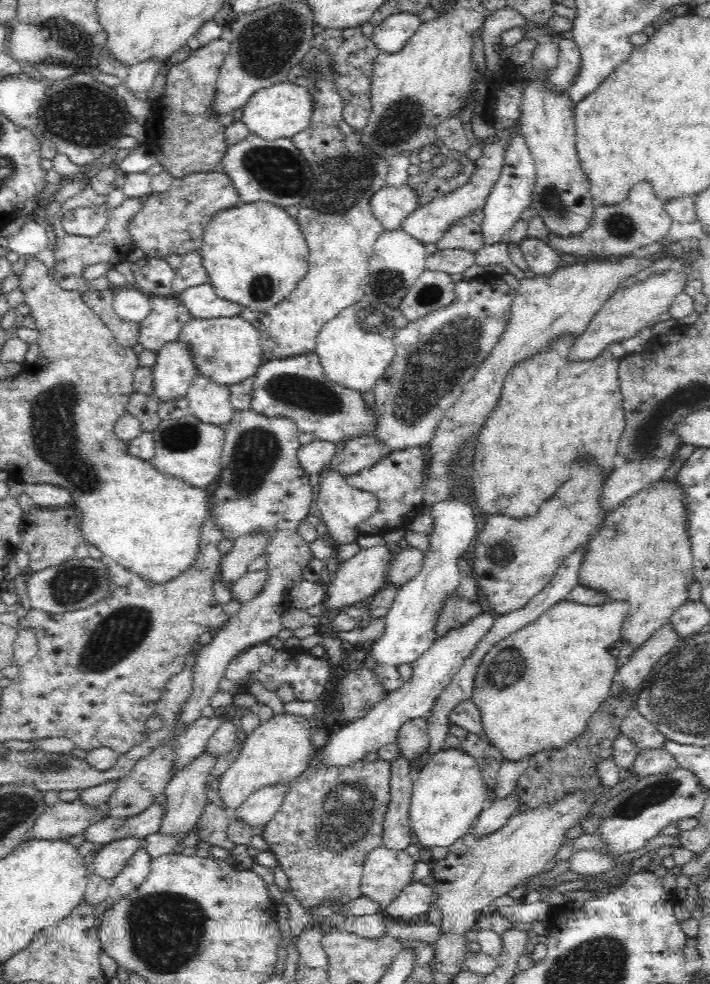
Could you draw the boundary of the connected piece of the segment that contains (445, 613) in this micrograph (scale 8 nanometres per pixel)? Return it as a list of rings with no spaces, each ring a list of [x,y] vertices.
[[[454,594],[452,600],[443,606],[442,612],[436,617],[435,634],[437,636],[445,635],[450,628],[460,627],[469,620],[481,615],[486,608],[480,608],[478,604],[470,604],[466,600],[458,600],[458,596]]]

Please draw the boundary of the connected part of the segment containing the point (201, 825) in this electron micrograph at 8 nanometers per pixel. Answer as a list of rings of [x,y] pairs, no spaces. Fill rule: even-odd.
[[[209,802],[197,822],[198,836],[201,841],[210,842],[213,846],[232,850],[237,844],[230,844],[227,833],[228,824],[229,819],[224,810]]]

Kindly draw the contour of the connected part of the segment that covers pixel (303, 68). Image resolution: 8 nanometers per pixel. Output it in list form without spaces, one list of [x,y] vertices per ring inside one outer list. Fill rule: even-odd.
[[[310,48],[299,64],[290,68],[285,77],[288,82],[305,88],[313,97],[313,112],[310,124],[302,132],[297,132],[291,140],[298,151],[305,157],[306,163],[313,169],[313,186],[310,192],[298,204],[297,223],[305,236],[308,248],[308,268],[304,278],[298,282],[294,291],[290,292],[282,302],[274,304],[266,310],[254,311],[244,308],[238,316],[253,324],[259,332],[261,352],[268,361],[272,359],[288,359],[293,355],[304,355],[314,351],[318,332],[332,320],[342,308],[358,302],[364,296],[365,278],[369,271],[369,262],[373,254],[375,240],[384,232],[382,223],[372,214],[371,200],[374,193],[386,184],[388,176],[388,160],[375,154],[366,144],[359,140],[357,130],[352,128],[342,116],[344,103],[335,89],[335,73],[337,65],[327,50]]]

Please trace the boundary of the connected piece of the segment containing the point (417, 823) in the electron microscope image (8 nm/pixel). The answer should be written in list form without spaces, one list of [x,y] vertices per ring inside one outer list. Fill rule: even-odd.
[[[442,749],[434,753],[413,781],[409,823],[420,847],[447,848],[469,832],[488,797],[485,782],[474,758],[464,751]]]

